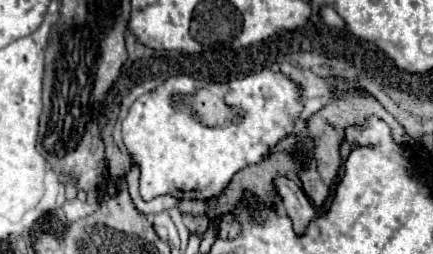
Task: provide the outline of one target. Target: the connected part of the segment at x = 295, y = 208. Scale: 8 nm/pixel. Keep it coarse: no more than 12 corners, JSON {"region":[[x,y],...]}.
{"region":[[278,176],[282,208],[304,236],[316,208],[292,180]]}

